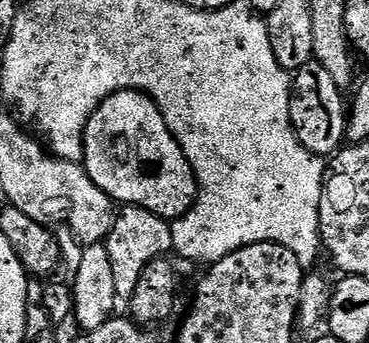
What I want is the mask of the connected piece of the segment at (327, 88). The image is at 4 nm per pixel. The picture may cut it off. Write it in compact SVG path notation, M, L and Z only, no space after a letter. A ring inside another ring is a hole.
M312 59L305 67L301 67L293 77L291 91L291 122L300 143L316 157L324 159L344 148L347 141L347 119L349 105L343 101L344 90L333 83L333 75L325 71L318 61Z

